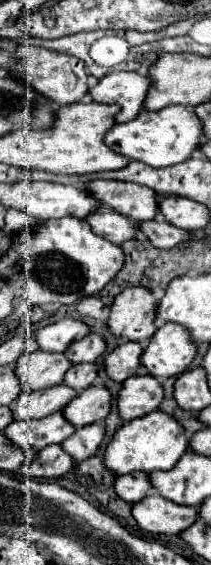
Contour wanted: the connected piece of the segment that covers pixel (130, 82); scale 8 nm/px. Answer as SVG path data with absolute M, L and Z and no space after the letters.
M112 72L104 76L94 88L90 88L88 94L94 102L118 104L120 112L114 116L114 120L128 122L142 110L148 88L148 76L140 76L138 72Z

